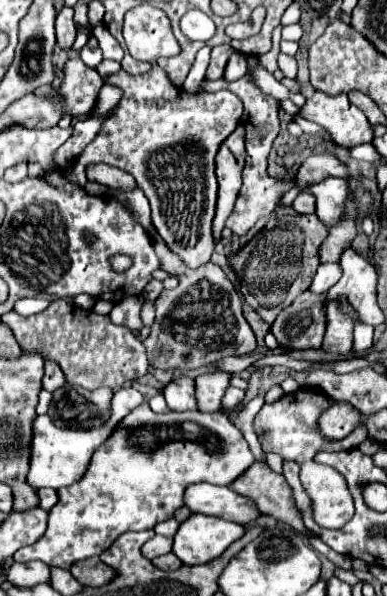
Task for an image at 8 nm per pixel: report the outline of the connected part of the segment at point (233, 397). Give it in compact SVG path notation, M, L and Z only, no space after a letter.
M230 387L230 389L226 389L226 393L222 397L222 407L224 409L236 409L242 399L244 399L244 391L236 389L236 387Z

